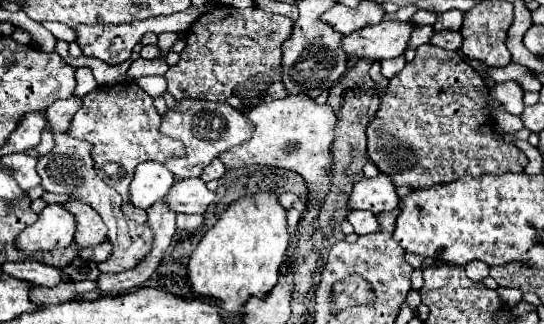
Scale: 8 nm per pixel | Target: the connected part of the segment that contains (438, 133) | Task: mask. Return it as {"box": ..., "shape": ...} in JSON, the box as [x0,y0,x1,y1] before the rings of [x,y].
{"box":[368,45,528,189],"shape":[[[420,45],[416,57],[406,63],[406,67],[390,79],[386,95],[380,103],[380,111],[374,123],[368,125],[368,157],[378,165],[378,169],[390,175],[400,185],[410,185],[412,189],[426,189],[430,185],[450,183],[464,175],[480,177],[484,173],[522,173],[528,165],[528,157],[514,145],[498,141],[490,121],[482,123],[486,111],[482,111],[482,87],[484,79],[458,57],[456,51],[446,51],[434,45]]]}

